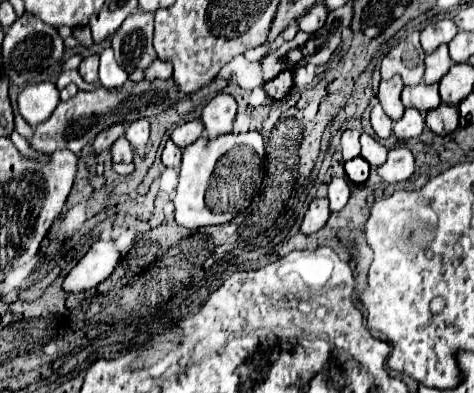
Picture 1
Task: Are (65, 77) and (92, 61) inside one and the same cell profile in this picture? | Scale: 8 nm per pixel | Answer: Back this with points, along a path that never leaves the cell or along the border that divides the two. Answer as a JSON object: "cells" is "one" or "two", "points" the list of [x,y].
{"cells":"two","points":[[78,69],[80,75],[83,76],[83,78],[88,83],[95,83],[98,81]]}

